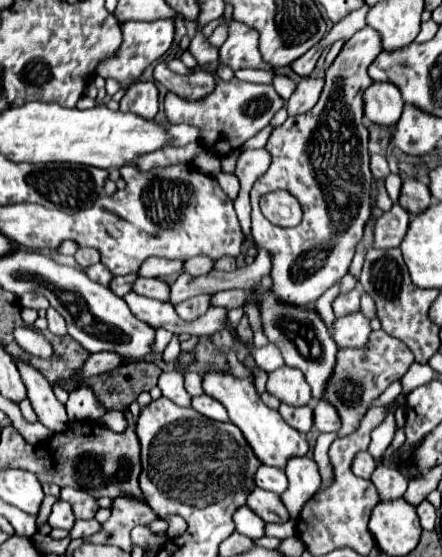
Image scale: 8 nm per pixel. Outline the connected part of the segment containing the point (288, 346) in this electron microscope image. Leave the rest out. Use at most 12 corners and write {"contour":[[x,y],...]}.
{"contour":[[263,288],[213,306],[253,302],[263,334],[321,400],[339,348],[315,306],[281,306]]}

